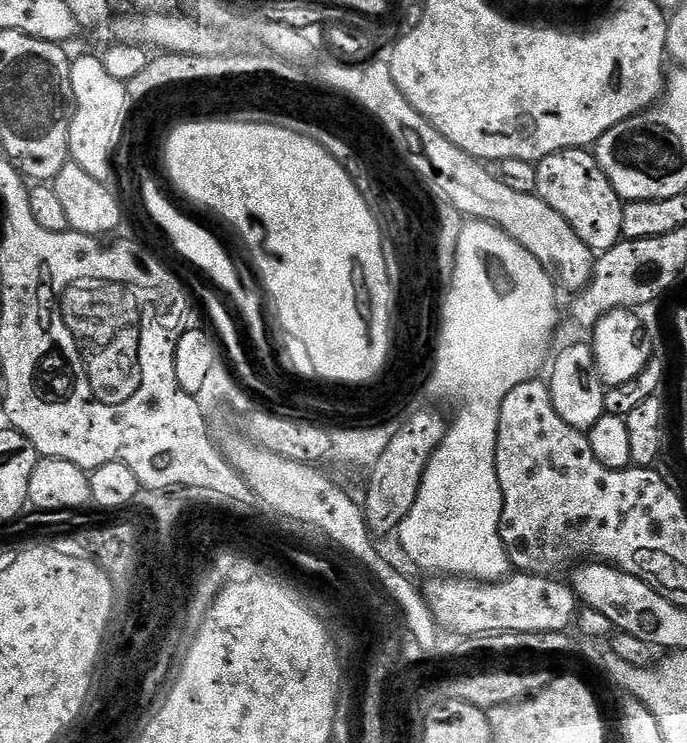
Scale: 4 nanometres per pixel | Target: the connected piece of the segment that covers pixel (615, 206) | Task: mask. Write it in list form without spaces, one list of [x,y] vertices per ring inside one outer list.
[[[567,148],[549,156],[539,157],[536,164],[538,186],[536,195],[541,196],[546,206],[554,206],[570,226],[574,226],[574,234],[599,254],[610,250],[622,239],[622,210],[625,201],[610,186],[610,178],[602,170],[602,166],[591,151],[583,148]]]

